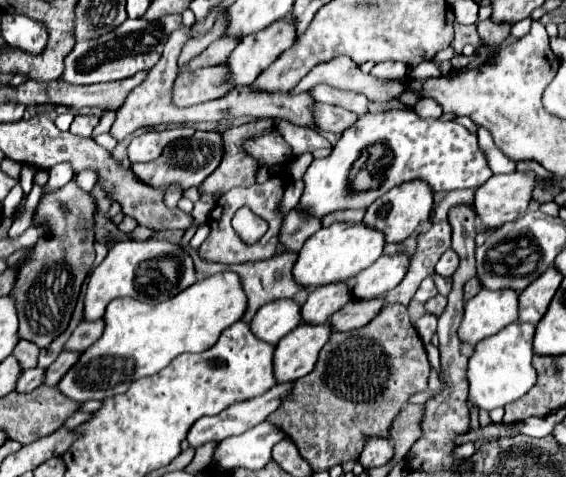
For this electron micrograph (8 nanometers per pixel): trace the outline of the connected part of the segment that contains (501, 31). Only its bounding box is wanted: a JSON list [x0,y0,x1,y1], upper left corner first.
[477,18,511,46]

